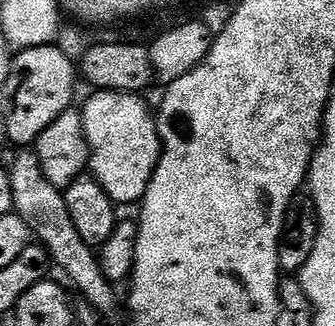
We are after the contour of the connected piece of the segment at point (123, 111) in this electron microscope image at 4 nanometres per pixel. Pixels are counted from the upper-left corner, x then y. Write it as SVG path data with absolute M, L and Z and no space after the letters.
M101 90L93 93L94 97L87 102L86 105L81 105L80 111L82 113L82 121L84 122L84 134L86 135L86 141L90 147L90 163L88 165L89 171L92 173L95 180L100 182L100 186L104 186L104 190L110 196L111 200L114 201L115 205L122 206L122 204L134 204L137 205L141 201L142 197L145 196L150 180L154 176L154 171L158 165L158 159L162 156L162 140L158 136L158 121L152 108L142 101L141 95L133 92L104 92Z

